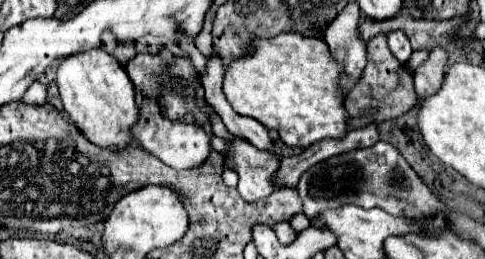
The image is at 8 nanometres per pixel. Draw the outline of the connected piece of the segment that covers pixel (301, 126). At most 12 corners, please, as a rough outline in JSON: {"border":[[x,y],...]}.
{"border":[[253,39],[227,67],[235,113],[309,147],[347,133],[323,39]]}

